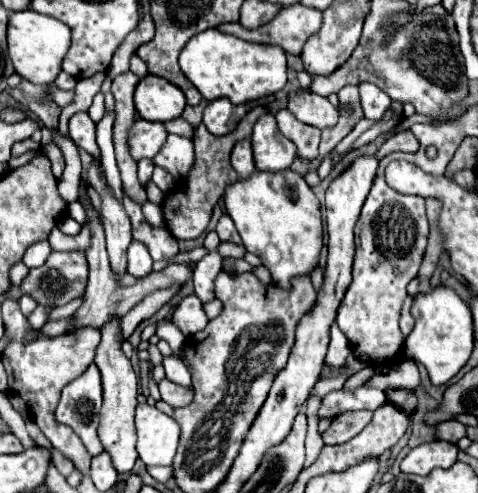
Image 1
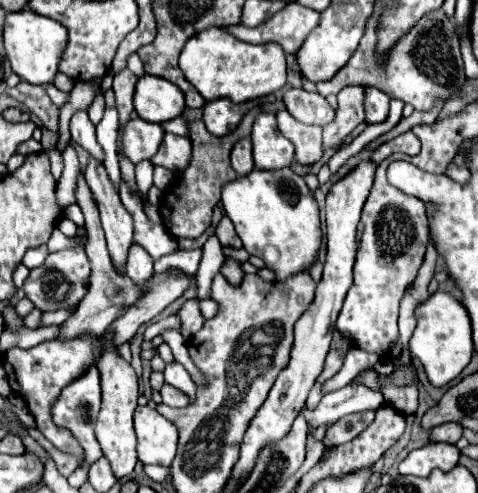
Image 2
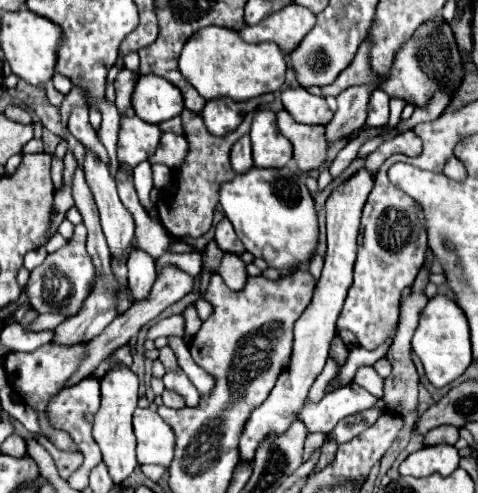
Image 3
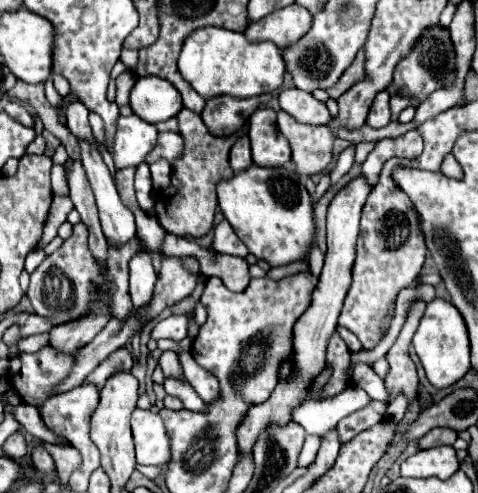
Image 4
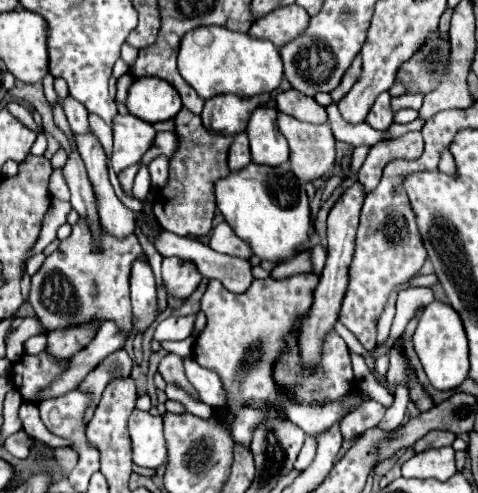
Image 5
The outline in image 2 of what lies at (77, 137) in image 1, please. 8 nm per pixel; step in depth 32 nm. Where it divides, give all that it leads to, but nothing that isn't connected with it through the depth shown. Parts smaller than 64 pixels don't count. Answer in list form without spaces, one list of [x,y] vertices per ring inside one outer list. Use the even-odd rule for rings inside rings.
[[[76,110],[70,118],[70,134],[72,138],[82,144],[96,160],[104,162],[104,150],[100,148],[98,140],[96,140],[96,128],[88,118],[86,110]]]

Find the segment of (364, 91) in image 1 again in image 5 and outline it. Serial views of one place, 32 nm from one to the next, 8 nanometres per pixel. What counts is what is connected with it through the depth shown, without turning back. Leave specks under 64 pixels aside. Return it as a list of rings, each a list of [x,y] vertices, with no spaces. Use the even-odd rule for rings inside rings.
[[[388,92],[380,94],[374,102],[374,106],[370,108],[370,114],[366,116],[366,122],[374,128],[374,130],[382,130],[386,132],[390,128],[390,124],[394,122],[394,114],[392,114],[392,108],[390,108],[390,98],[388,98]]]

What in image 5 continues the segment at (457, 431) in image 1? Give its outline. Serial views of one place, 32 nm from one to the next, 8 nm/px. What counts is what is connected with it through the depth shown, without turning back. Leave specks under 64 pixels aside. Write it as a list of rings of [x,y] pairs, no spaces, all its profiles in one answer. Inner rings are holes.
[[[432,430],[432,432],[428,432],[426,436],[422,436],[412,448],[414,448],[414,452],[424,452],[424,450],[430,450],[430,448],[442,448],[442,446],[450,446],[454,438],[456,438],[456,436],[450,434],[450,432]]]

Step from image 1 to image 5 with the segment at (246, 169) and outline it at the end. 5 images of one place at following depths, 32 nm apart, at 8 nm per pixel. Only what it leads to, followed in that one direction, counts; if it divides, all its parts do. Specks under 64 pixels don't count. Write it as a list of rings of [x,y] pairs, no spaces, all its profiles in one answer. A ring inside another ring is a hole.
[[[236,134],[232,144],[230,144],[230,150],[228,150],[228,168],[234,172],[234,170],[240,170],[248,164],[250,164],[248,136],[246,134]]]

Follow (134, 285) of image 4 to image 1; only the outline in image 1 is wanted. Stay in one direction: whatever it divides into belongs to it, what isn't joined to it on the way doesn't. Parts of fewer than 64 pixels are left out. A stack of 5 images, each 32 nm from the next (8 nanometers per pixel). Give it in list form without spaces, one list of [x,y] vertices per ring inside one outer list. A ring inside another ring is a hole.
[[[132,242],[128,248],[128,274],[134,278],[144,278],[152,272],[152,258],[142,242]]]

